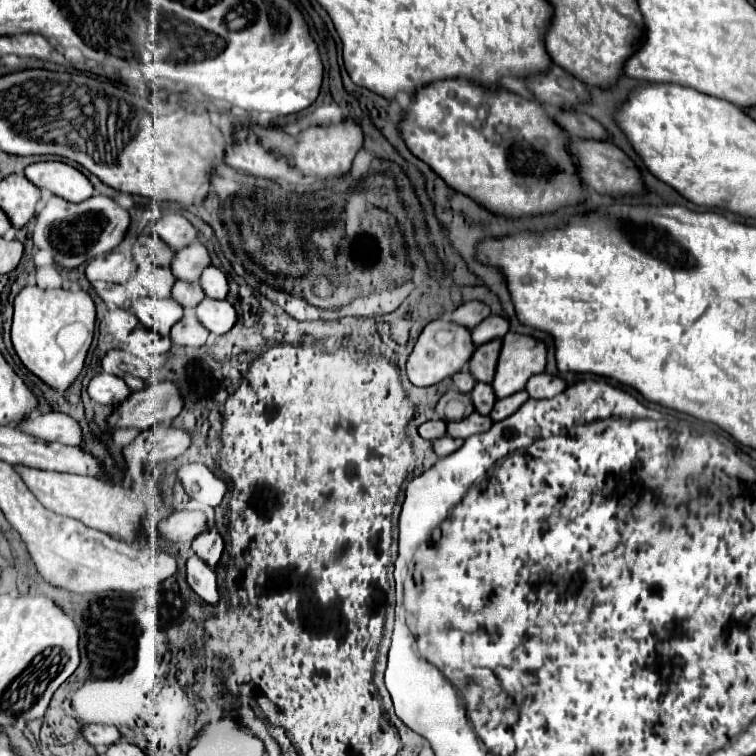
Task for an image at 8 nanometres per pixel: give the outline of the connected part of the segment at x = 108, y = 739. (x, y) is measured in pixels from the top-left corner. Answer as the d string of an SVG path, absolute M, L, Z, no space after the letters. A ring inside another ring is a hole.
M87 725L81 729L81 735L101 753L107 747L119 743L123 737L119 733L117 727L109 727L109 725Z

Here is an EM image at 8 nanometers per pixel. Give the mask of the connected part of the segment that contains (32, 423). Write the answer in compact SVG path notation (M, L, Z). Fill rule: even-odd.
M43 413L37 417L29 417L19 425L25 433L33 433L45 441L57 441L63 445L83 445L81 425L65 415L65 413Z

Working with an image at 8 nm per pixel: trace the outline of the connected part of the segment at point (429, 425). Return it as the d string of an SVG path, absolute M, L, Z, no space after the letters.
M435 417L435 419L431 419L431 421L427 421L427 423L423 423L423 425L419 427L419 435L421 435L423 439L435 441L435 439L447 435L447 423L445 423L443 419L437 419L437 417Z

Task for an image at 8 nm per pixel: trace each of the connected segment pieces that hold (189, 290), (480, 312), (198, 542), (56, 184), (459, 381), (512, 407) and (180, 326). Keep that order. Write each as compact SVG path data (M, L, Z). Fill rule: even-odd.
M177 281L173 285L171 297L183 307L183 309L195 309L203 299L203 287L199 283L187 283L187 281Z
M469 301L463 303L461 307L457 307L451 315L451 321L459 323L459 325L467 325L469 329L477 327L485 317L489 317L489 305L481 303L481 301Z
M213 529L209 533L205 533L203 537L197 537L193 541L193 551L199 559L203 559L211 569L217 567L221 553L223 553L223 539L219 533L215 533Z
M43 161L33 163L25 169L25 177L39 189L47 189L57 197L63 197L71 203L81 203L93 195L89 179L61 161Z
M463 369L463 371L459 371L459 373L453 375L453 383L455 383L455 387L457 387L459 391L471 393L471 389L473 389L475 383L477 383L477 379L475 379L467 369Z
M519 391L519 393L511 395L511 397L499 399L499 401L495 403L495 409L491 411L491 419L493 419L493 421L499 421L499 419L505 419L505 417L513 415L527 399L529 399L529 393L527 393L527 391Z
M187 311L171 329L171 341L175 345L189 345L189 347L203 347L209 337L209 331L199 323L193 311Z

